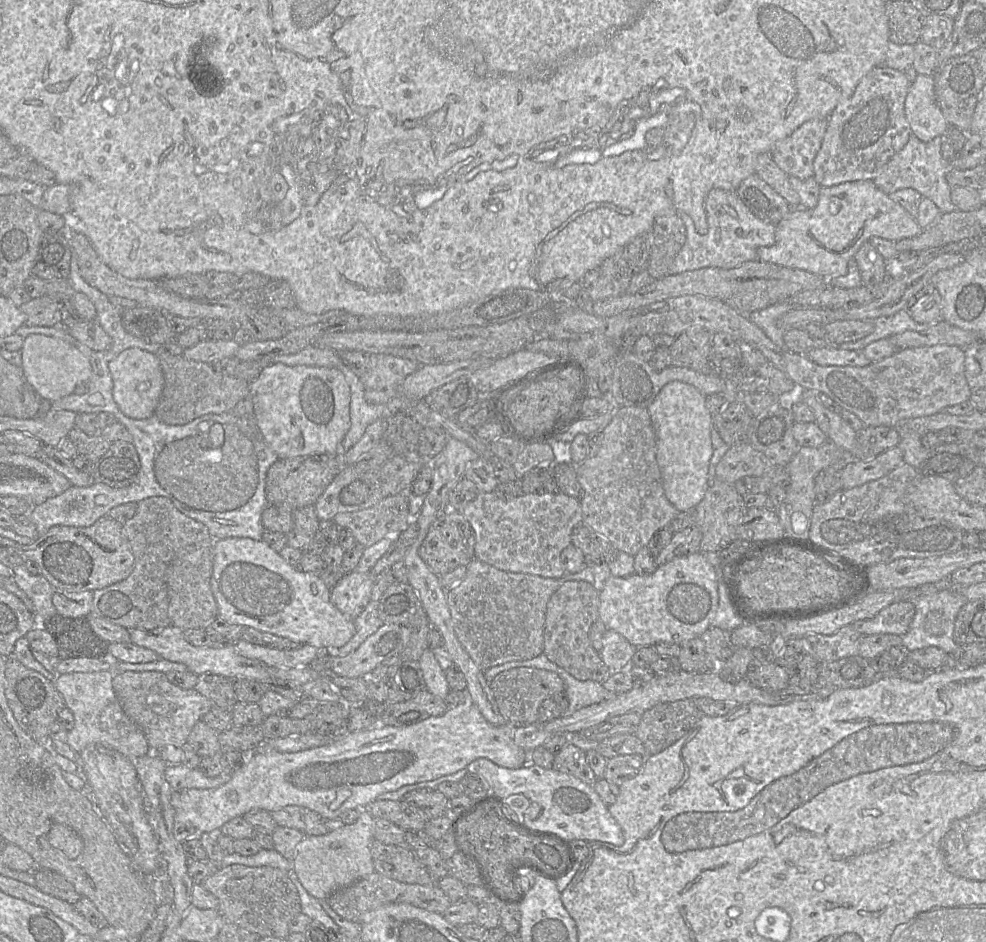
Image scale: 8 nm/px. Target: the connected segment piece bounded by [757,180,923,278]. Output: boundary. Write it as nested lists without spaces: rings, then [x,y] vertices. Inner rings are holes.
[[[872,180],[845,182],[821,187],[814,208],[792,208],[775,226],[775,243],[758,248],[757,256],[761,262],[835,278],[846,275],[849,260],[871,237],[897,242],[918,236],[922,231],[916,219]]]

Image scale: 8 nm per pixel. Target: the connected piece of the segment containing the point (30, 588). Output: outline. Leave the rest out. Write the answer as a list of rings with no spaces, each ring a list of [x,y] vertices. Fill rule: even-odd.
[[[24,565],[13,567],[12,579],[33,603],[34,629],[43,629],[43,622],[58,614],[52,602],[52,594],[56,588],[44,576],[32,575]]]

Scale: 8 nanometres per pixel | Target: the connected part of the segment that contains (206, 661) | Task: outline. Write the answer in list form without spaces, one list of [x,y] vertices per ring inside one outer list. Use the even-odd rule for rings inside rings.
[[[173,625],[165,628],[156,628],[153,630],[131,629],[130,642],[153,650],[162,659],[184,664],[189,671],[196,675],[211,673],[223,676],[230,680],[247,679],[257,682],[263,682],[269,679],[268,666],[256,659],[245,657],[238,653],[233,644],[224,644],[214,647],[198,647],[190,644],[184,631]]]

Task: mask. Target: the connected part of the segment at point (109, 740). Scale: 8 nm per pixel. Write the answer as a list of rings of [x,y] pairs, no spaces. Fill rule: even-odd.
[[[113,671],[77,672],[61,674],[54,683],[62,695],[65,705],[74,716],[74,727],[68,731],[67,744],[81,753],[90,744],[107,746],[130,759],[138,759],[153,753],[142,730],[125,714],[113,688]]]

